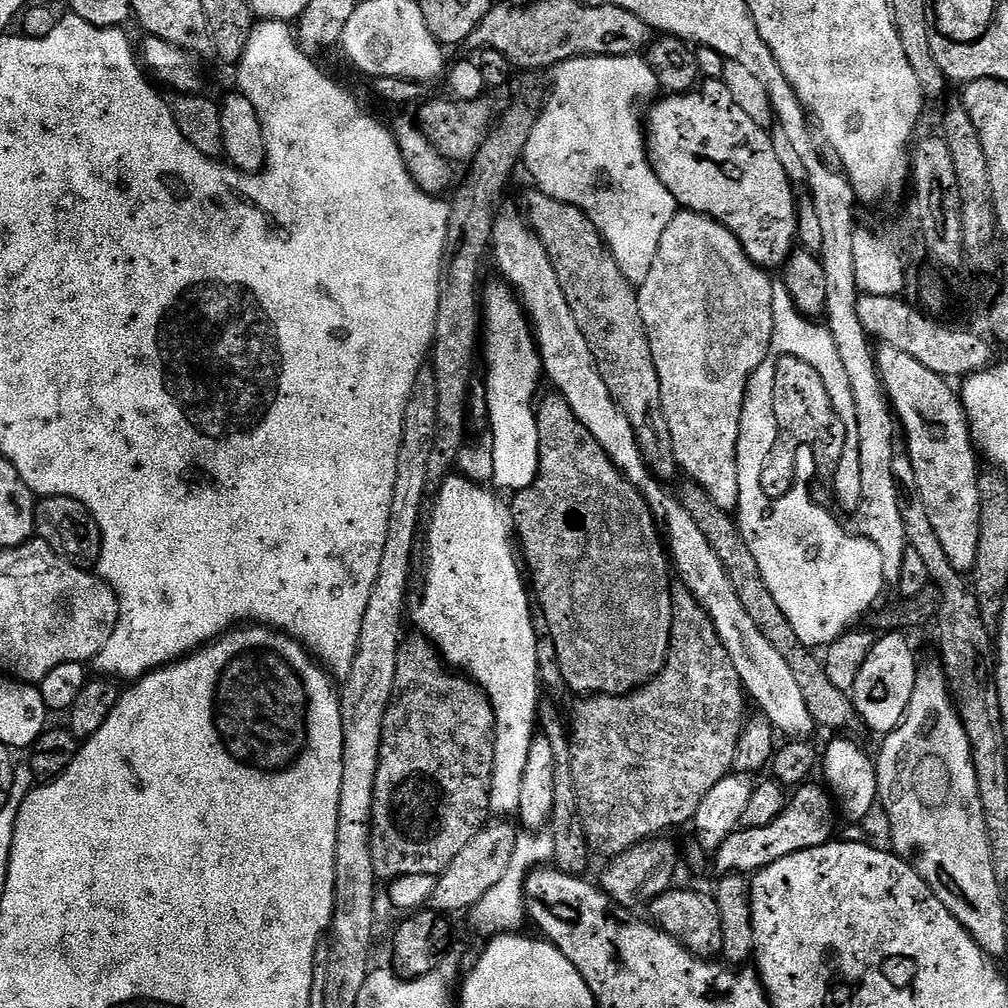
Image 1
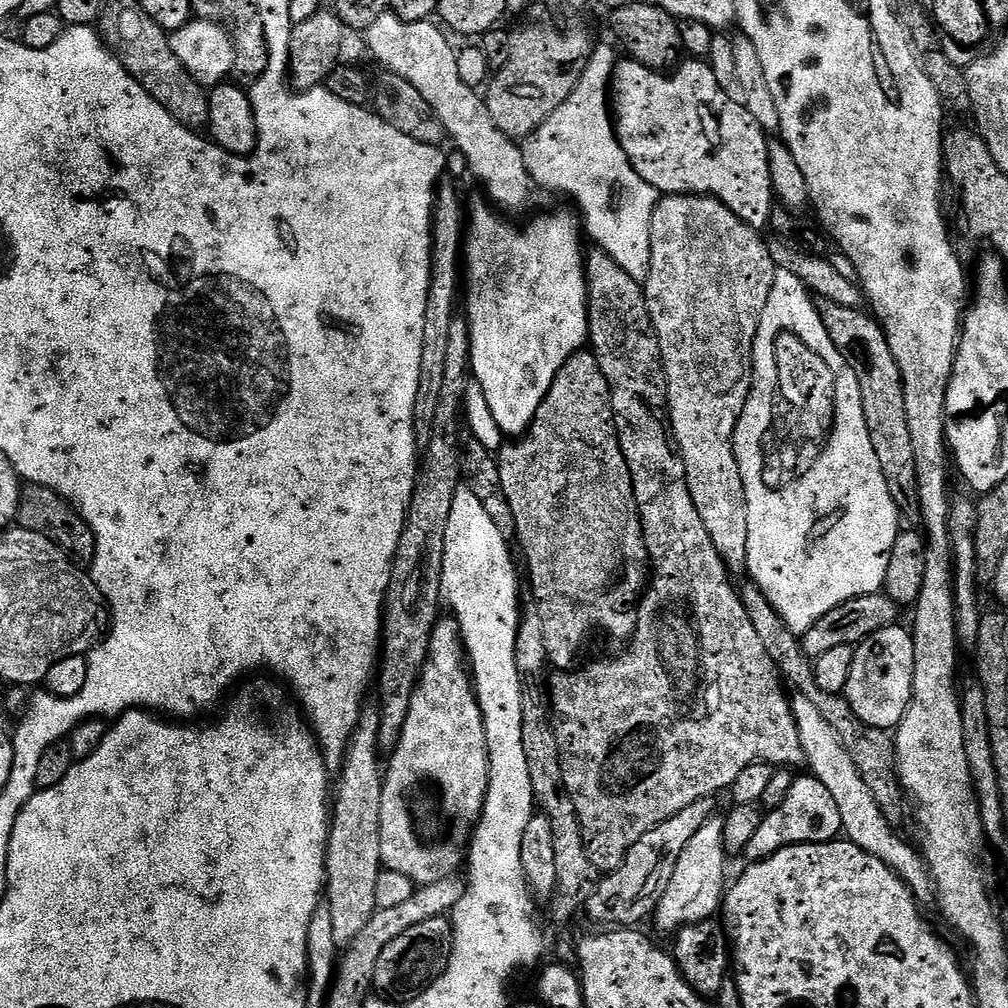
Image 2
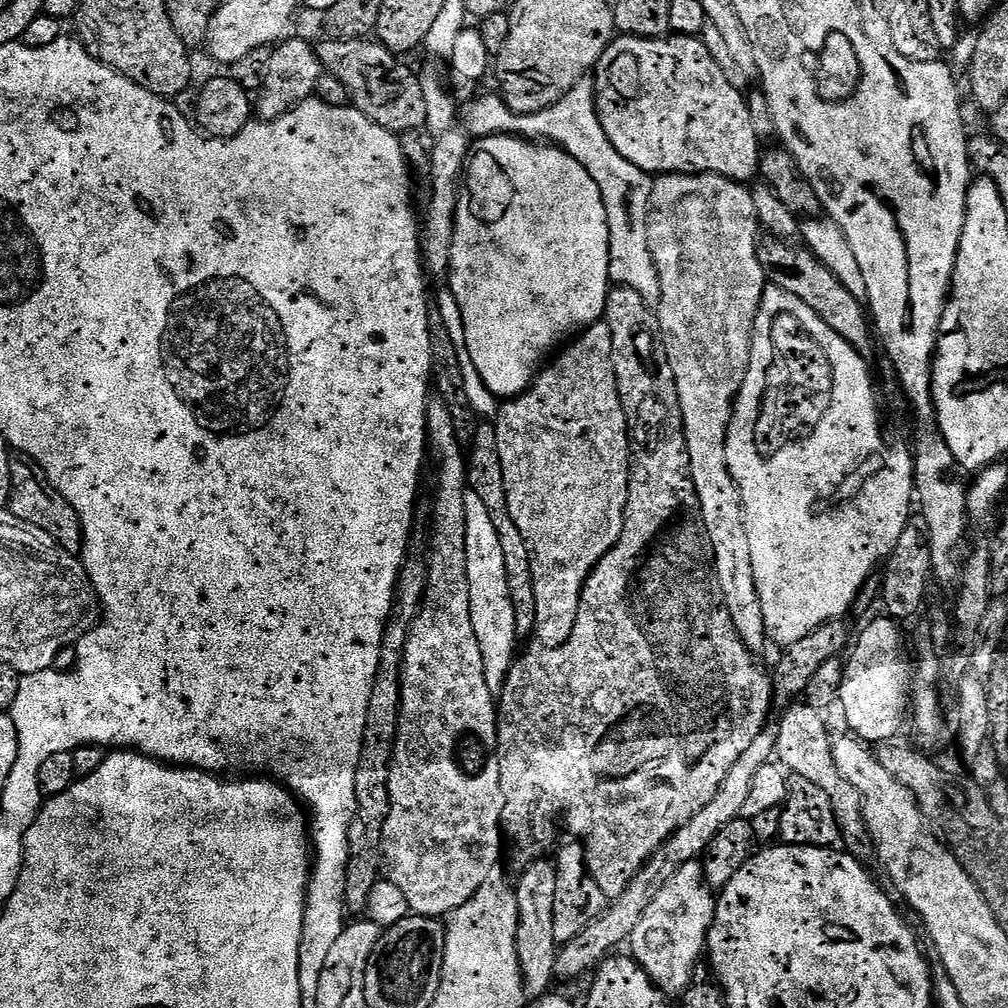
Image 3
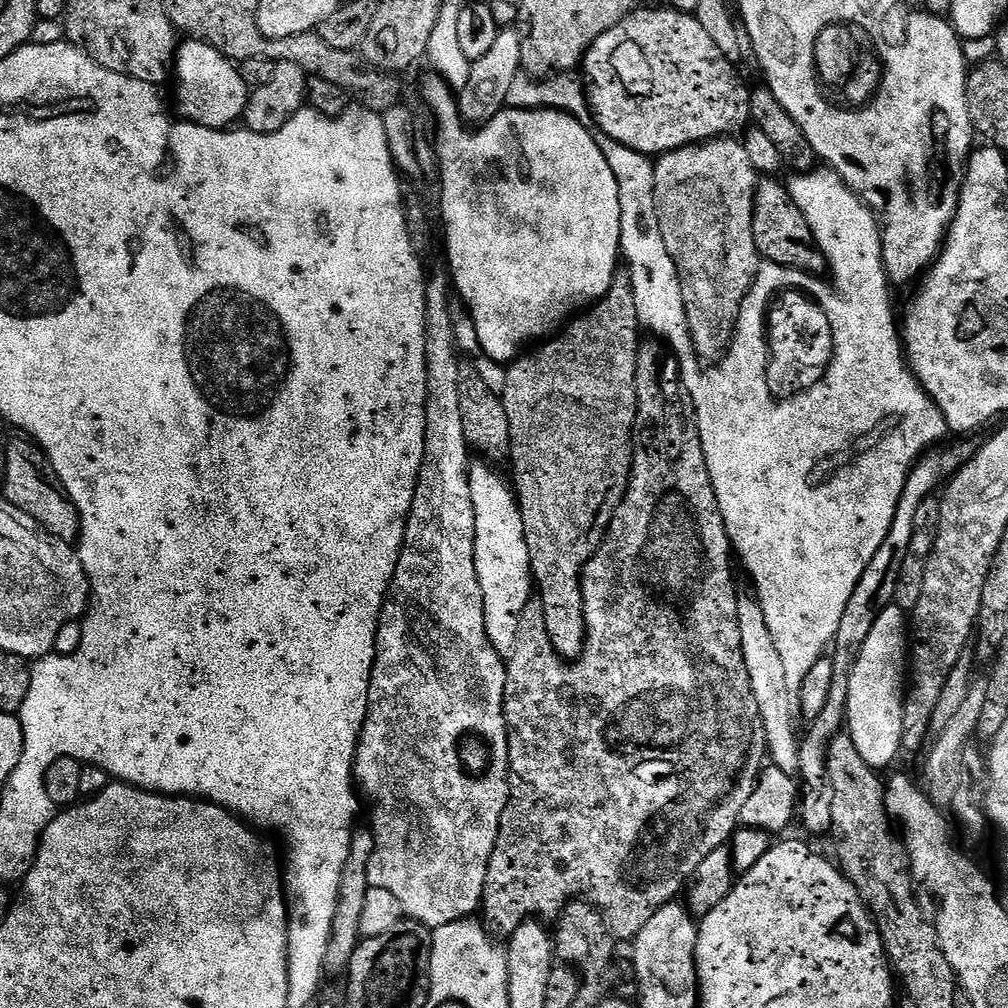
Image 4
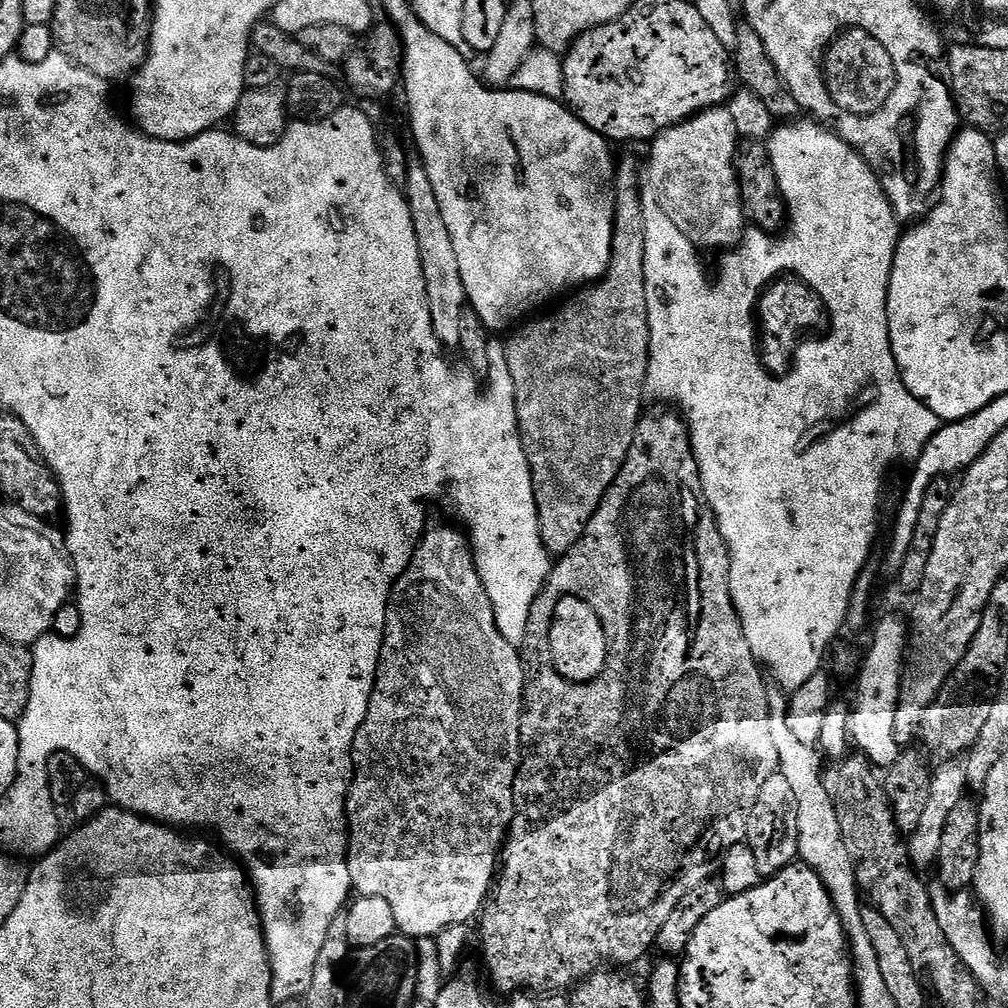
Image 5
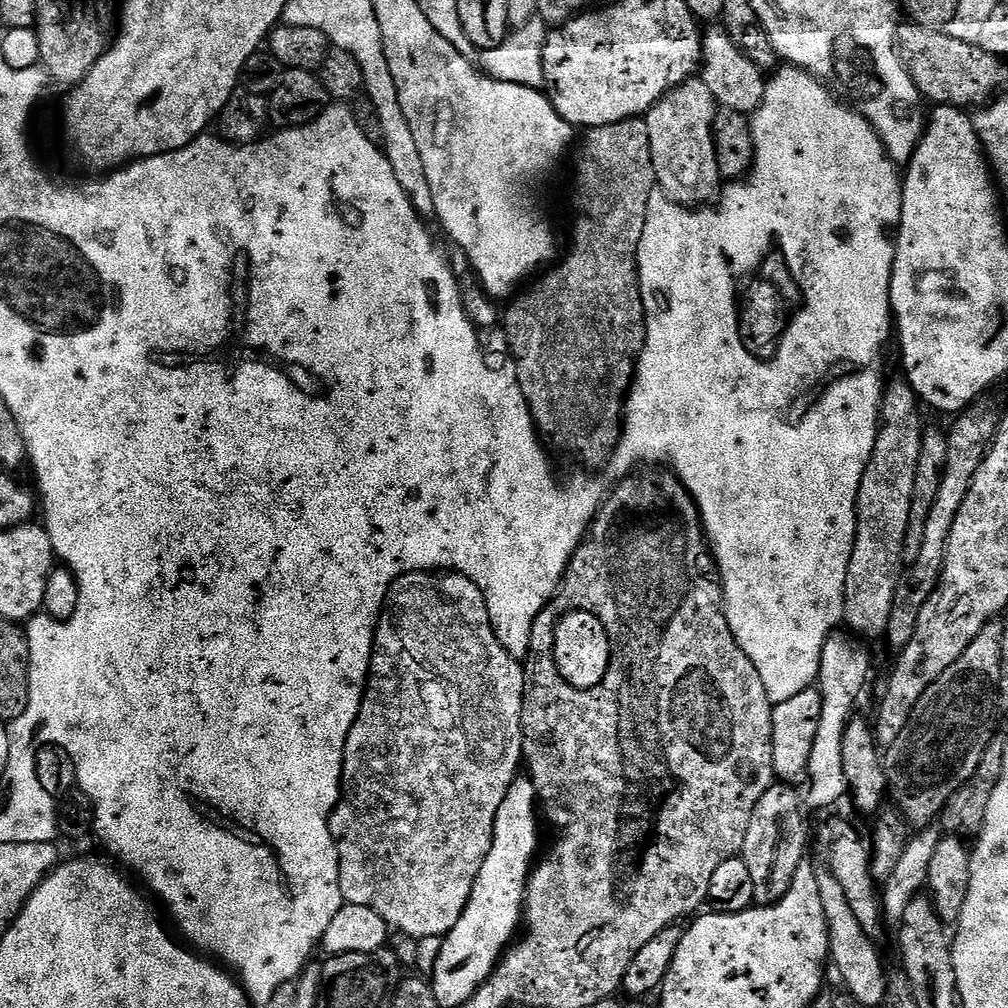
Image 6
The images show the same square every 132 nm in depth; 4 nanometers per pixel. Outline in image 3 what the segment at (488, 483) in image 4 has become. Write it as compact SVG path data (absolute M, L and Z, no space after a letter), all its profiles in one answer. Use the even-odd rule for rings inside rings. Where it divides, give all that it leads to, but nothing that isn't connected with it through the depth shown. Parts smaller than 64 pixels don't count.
M471 490L465 491L464 506L466 508L466 570L470 586L470 614L474 622L474 634L482 650L486 682L492 693L496 694L504 687L504 680L517 655L518 639L515 634L514 608L507 590L501 543L498 542L498 533L490 522L486 507L478 498L478 494Z

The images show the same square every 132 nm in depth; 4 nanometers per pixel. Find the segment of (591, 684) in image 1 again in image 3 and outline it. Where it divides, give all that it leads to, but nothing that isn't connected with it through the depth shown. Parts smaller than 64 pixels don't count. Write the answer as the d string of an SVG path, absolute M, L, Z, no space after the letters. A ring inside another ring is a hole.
M608 323L592 324L584 329L537 375L525 392L518 397L505 399L499 405L494 427L497 432L498 458L501 459L502 474L505 475L506 501L509 503L510 517L514 520L514 525L518 526L519 533L525 539L526 549L529 550L530 570L533 571L535 605L537 606L534 636L542 646L557 648L570 638L570 630L574 630L574 618L578 618L578 602L586 578L596 569L600 559L618 542L626 514L628 478L632 471L632 449L628 443L626 410L622 406L618 378L614 370L614 342Z

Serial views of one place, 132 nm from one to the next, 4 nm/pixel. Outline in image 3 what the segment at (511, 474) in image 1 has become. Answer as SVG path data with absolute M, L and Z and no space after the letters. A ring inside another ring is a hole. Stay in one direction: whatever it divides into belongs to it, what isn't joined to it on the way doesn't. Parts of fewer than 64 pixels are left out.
M503 134L482 136L471 145L468 163L464 165L464 183L460 189L460 205L456 211L454 250L450 250L450 266L448 267L446 284L452 290L462 312L462 320L466 330L466 346L469 347L474 367L493 395L499 398L520 396L536 379L545 361L561 345L571 341L573 337L592 324L599 324L605 319L604 307L608 304L610 291L609 270L610 226L606 218L606 206L602 202L598 182L594 182L594 178L590 178L586 166L582 166L582 162L578 162L578 158L574 158L554 144L525 140L522 136Z

